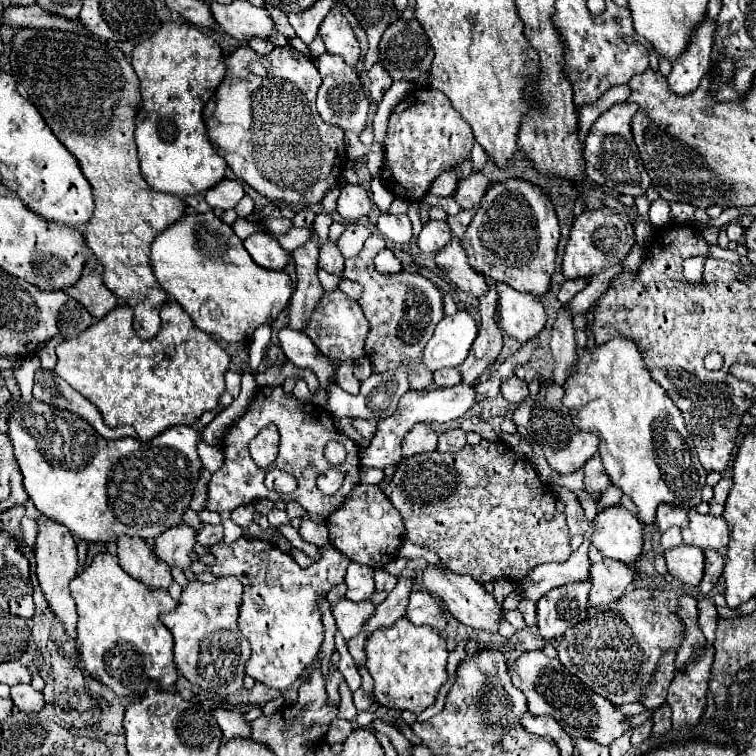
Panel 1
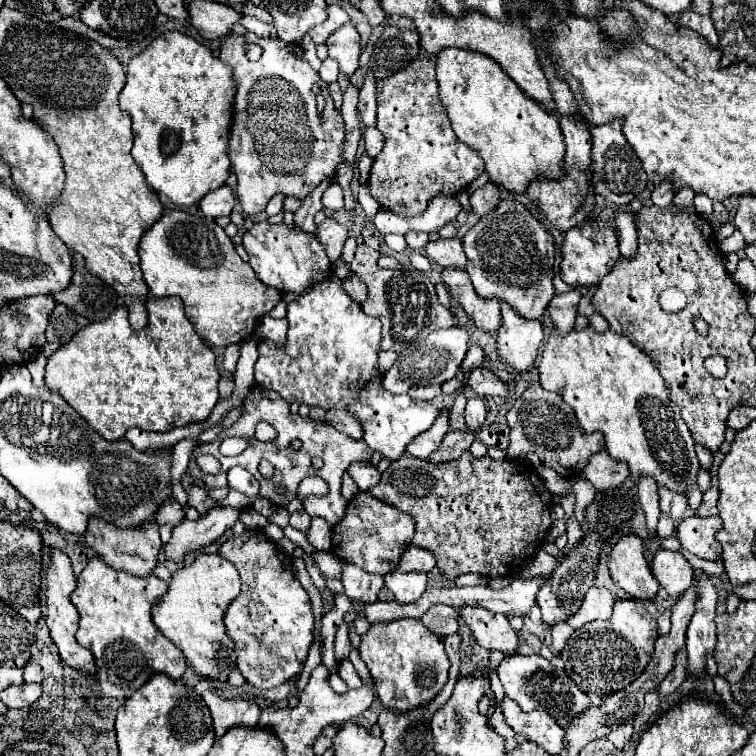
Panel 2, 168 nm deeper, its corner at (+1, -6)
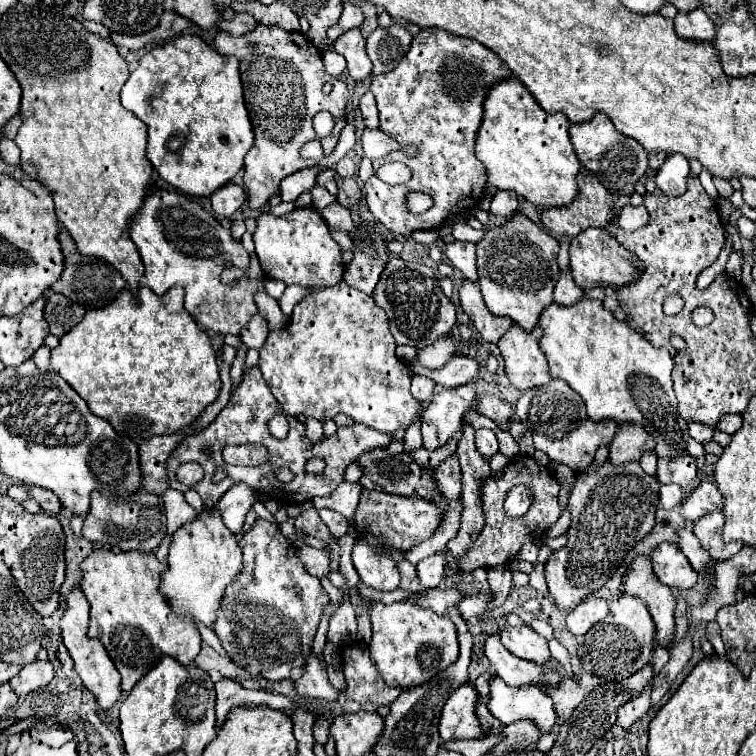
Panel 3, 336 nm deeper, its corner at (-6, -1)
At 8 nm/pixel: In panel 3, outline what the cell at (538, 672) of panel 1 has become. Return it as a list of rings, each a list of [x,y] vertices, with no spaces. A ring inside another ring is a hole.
[[[497,633],[485,639],[485,655],[491,661],[495,673],[511,687],[521,687],[521,685],[531,685],[531,683],[557,687],[561,681],[559,673],[551,671],[547,665],[541,667],[509,653],[509,649],[501,645],[501,639],[497,637]]]

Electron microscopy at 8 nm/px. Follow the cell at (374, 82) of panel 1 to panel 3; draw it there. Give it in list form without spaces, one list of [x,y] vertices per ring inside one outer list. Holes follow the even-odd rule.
[[[365,93],[359,101],[359,109],[361,109],[361,115],[363,115],[363,121],[365,121],[365,127],[369,129],[375,129],[379,125],[379,113],[377,113],[377,105],[375,105],[375,97],[373,93]]]

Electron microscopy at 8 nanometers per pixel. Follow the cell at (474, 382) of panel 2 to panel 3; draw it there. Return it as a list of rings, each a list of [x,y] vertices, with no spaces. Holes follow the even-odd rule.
[[[465,355],[451,357],[451,361],[447,361],[441,369],[435,369],[435,371],[425,369],[421,365],[415,365],[413,369],[415,375],[423,375],[441,387],[459,387],[459,385],[471,383],[477,379],[477,371],[479,371],[477,363]]]

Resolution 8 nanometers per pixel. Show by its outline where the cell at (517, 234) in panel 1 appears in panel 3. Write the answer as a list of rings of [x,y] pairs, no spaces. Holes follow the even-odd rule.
[[[515,213],[505,225],[487,231],[477,243],[479,287],[487,309],[497,317],[509,317],[531,333],[541,311],[553,303],[553,287],[559,279],[557,251],[557,239],[543,233],[523,213]]]

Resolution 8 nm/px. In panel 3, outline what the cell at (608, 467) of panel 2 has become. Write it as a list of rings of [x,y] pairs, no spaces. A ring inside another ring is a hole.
[[[621,425],[615,433],[615,439],[611,443],[609,459],[615,465],[627,463],[627,461],[639,461],[643,451],[653,449],[655,441],[641,429],[641,425]]]

